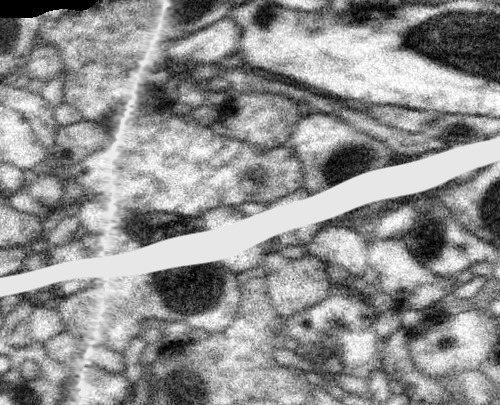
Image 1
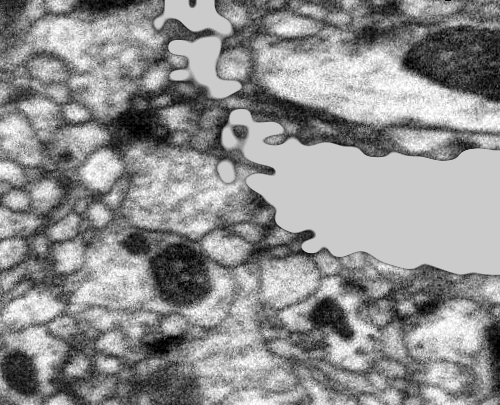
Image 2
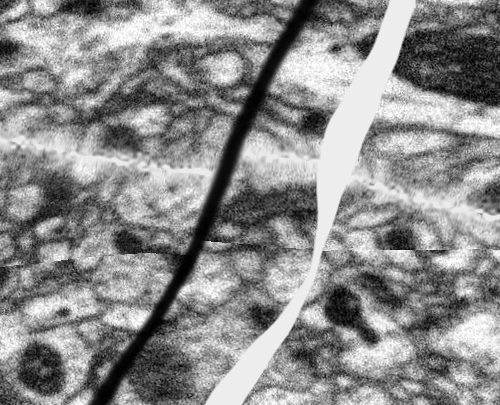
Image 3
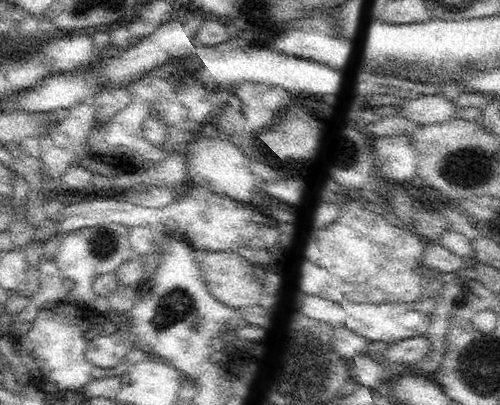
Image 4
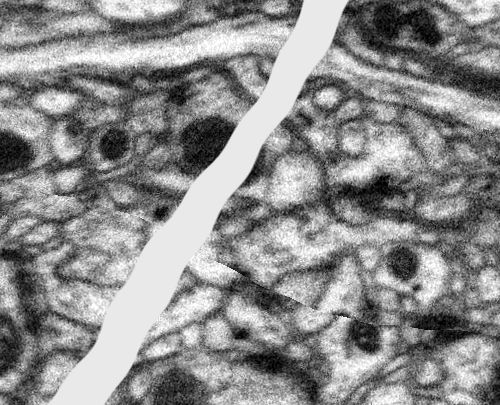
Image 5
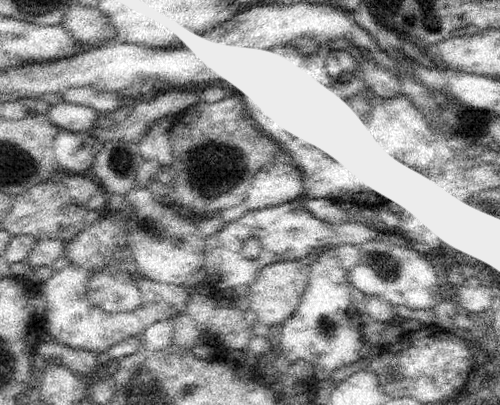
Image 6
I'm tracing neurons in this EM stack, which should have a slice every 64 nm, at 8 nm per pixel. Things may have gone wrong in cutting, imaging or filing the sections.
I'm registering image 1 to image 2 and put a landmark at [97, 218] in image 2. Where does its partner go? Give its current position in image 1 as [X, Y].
[95, 219]

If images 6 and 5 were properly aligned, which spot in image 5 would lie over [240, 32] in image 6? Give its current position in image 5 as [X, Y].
[210, 38]

